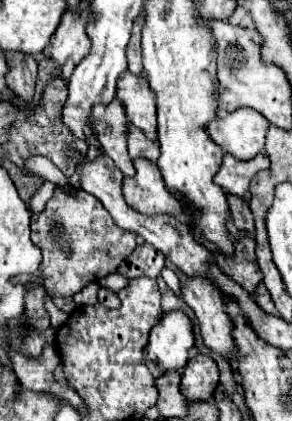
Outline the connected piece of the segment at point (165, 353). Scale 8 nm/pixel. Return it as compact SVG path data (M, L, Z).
M174 310L164 314L150 330L148 358L162 370L182 370L188 362L192 346L192 320L182 310Z

